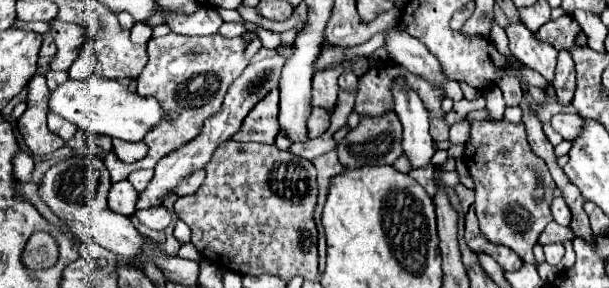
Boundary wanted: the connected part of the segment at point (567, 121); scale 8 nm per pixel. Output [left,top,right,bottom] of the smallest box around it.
[552,114,582,140]

